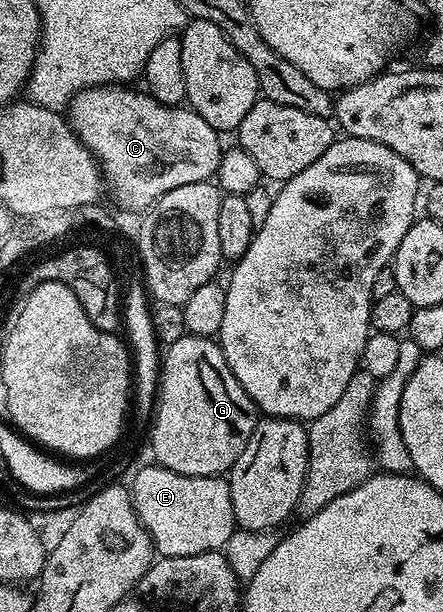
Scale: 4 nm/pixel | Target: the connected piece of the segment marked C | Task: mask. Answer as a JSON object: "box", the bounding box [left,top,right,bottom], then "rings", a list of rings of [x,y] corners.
{"box":[66,83,222,211],"rings":[[[121,83],[119,85],[95,85],[95,87],[92,89],[83,89],[83,91],[76,94],[76,98],[73,99],[71,105],[68,106],[66,110],[66,120],[68,124],[71,125],[73,133],[76,134],[76,138],[80,140],[80,142],[85,145],[88,150],[90,150],[93,157],[96,158],[100,167],[100,172],[102,174],[103,184],[106,186],[107,192],[108,189],[110,192],[112,192],[113,199],[116,200],[117,203],[120,204],[124,209],[140,209],[139,211],[147,211],[152,208],[152,204],[155,203],[158,198],[160,198],[162,195],[166,195],[166,191],[174,191],[174,187],[186,187],[186,183],[198,183],[199,181],[206,181],[215,178],[216,168],[220,162],[220,155],[222,152],[222,144],[220,145],[221,134],[214,127],[210,127],[210,123],[206,123],[206,119],[202,119],[202,115],[198,115],[196,112],[194,112],[194,110],[191,109],[191,107],[181,107],[180,105],[167,105],[166,103],[158,103],[158,99],[154,99],[151,93],[147,91],[141,91],[141,93],[139,93],[138,90],[132,88],[136,87],[129,87],[127,84]]]}

